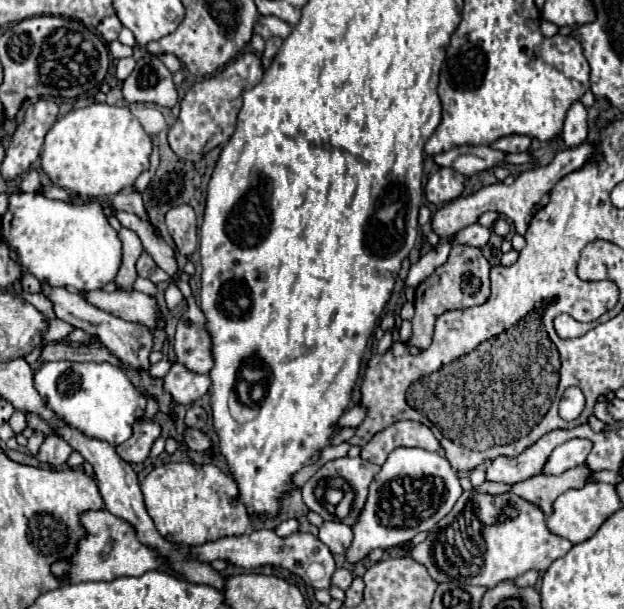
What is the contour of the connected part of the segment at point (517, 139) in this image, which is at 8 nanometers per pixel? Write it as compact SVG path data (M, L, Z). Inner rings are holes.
M514 134L514 136L504 136L504 138L500 138L500 140L496 140L496 142L492 144L494 150L502 150L502 152L506 152L506 154L526 152L528 146L530 146L530 138L528 138L528 136L518 136L518 134Z

